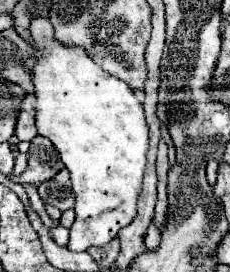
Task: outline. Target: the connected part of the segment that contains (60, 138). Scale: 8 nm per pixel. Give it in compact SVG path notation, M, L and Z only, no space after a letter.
M35 17L31 21L33 47L37 49L37 63L33 69L35 97L37 97L37 131L43 137L49 137L61 159L71 173L73 193L75 193L75 213L77 219L73 223L69 249L71 251L87 251L87 247L105 247L111 239L117 237L119 229L127 227L135 219L137 199L143 191L143 175L147 167L147 151L149 151L149 125L145 121L143 105L135 97L133 89L111 77L97 63L93 63L83 49L65 47L53 37L53 25L49 19Z

